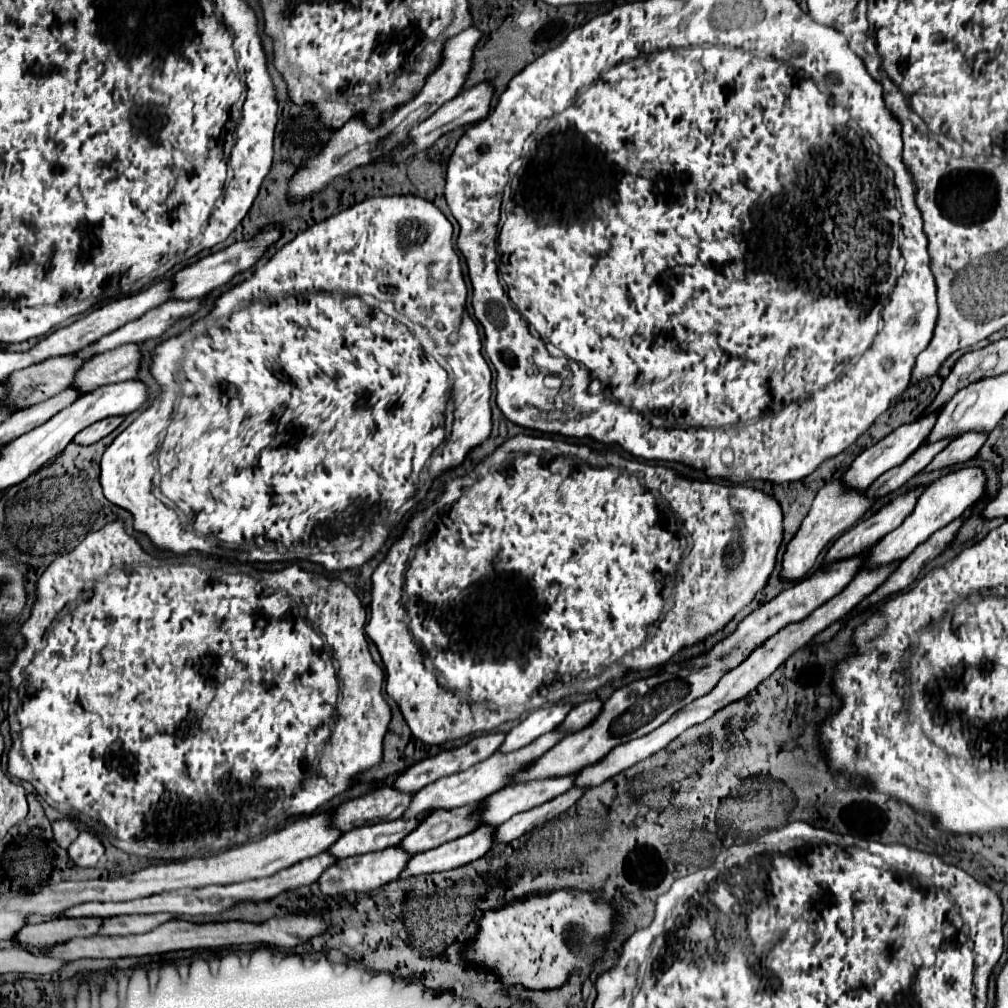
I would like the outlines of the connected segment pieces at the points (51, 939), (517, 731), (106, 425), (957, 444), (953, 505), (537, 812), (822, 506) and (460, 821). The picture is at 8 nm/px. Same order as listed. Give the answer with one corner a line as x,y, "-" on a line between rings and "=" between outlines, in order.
81,917
81,919
53,919
39,925
27,925
21,929
21,933
15,937
23,945
55,945
69,941
73,937
91,937
97,935
103,925
103,919
95,917
=
551,705
551,707
543,707
543,709
533,711
525,721
521,721
515,729
511,729
505,735
505,741
501,743
501,747
497,751
499,753
517,751
517,749
533,743
543,733
553,731
567,717
569,707
571,705
=
107,417
107,419
101,419
101,421
89,425
87,429
79,431
73,441
75,441
77,445
93,445
93,443
97,443
99,439
107,437
111,431
115,431
123,421
125,421
125,417
=
963,433
961,437
953,439
929,465
925,471
933,471
933,469
941,469
953,463
963,463
971,457
975,457
979,453
979,449
985,445
987,441
987,433
=
963,467
959,471
951,471
947,475
943,475
941,479
937,479
935,483
931,483
925,493
919,497
915,511
891,533
887,533
877,547
873,547
865,567
871,565
883,565
895,559
903,559
907,557
917,545
921,545
923,541
927,541
937,529
949,525
953,519
957,519
969,505
973,505
977,501
977,497
983,495
985,491
985,471
981,467
=
573,787
573,789
569,789
567,793
563,793
563,795
555,797
555,799
551,799
551,801
547,801
547,803
535,807
535,809
529,809
527,813
517,813
515,817
511,817
509,821
505,821
503,825
499,825
499,827
495,829
493,841
495,841
495,843
511,843
513,839
521,837
523,833
527,833
527,831
531,831
531,829
543,825
545,821
557,817
559,813
567,811
567,809
583,795
583,791
585,791
585,789
575,789
575,787
=
835,479
827,485
823,485
811,505
809,515
803,519
801,529
797,531
793,541
787,545
787,551
783,555
781,577
785,581
805,577
813,569
815,559
821,553
821,549
827,545
827,541
841,535
849,527
853,527
863,517
863,513
869,511
871,507
873,507
873,499
867,495
867,489
865,489
865,493
845,493
845,485
841,485
841,479
=
473,803
459,809
433,813
431,817
423,819
417,825
417,829
413,829
397,847
401,847
409,855
417,855
417,853
435,849
445,841
463,837
473,831
477,823
477,811
479,811
479,805

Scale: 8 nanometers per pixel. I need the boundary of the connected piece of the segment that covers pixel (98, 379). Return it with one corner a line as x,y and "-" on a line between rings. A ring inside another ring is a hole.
137,343
121,345
111,349
109,353
101,353
87,361
77,371
73,385
77,385
83,393
97,389
97,385
109,385
115,381
125,381
137,377
141,367
141,347

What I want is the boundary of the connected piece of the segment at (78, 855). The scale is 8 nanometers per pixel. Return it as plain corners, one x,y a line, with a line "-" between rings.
79,833
79,837
69,845
67,853
77,867
97,867
103,857
103,845
93,833

